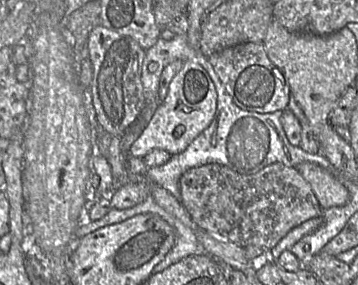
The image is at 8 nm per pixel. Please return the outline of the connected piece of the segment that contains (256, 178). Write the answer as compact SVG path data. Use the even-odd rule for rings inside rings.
M211 163L187 170L179 180L179 201L196 227L205 230L212 237L232 242L245 248L256 246L269 251L293 228L322 216L322 208L311 185L297 167L273 163L250 175L217 163Z

